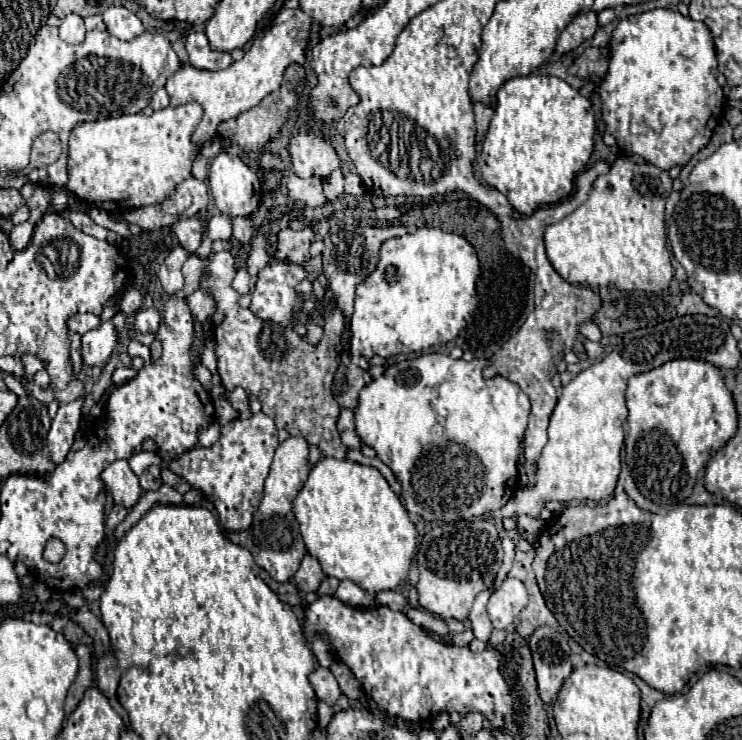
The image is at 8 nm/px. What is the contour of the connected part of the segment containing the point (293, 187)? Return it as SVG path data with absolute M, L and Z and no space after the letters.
M295 174L289 176L287 182L287 196L299 202L299 206L311 206L317 208L325 204L325 194L321 190L321 180L319 178L299 178Z

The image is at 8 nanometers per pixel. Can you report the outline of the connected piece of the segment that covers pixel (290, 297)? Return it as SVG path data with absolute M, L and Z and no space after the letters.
M299 264L265 266L251 294L253 314L261 320L293 326L293 310L299 300L295 286L301 280L305 280L305 270Z

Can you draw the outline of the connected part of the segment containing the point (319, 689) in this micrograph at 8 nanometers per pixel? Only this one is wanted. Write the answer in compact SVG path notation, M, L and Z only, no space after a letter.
M315 666L315 670L309 674L309 682L317 694L319 700L325 700L327 704L335 704L335 700L341 696L339 684L335 680L335 676L331 674L329 668L323 666Z

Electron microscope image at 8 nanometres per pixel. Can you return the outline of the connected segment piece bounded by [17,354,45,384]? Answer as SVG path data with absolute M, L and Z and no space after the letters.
M23 354L21 356L21 362L23 362L23 376L17 376L17 380L21 384L27 384L33 380L33 376L39 372L39 370L45 370L45 360L39 360L37 356L33 354Z

